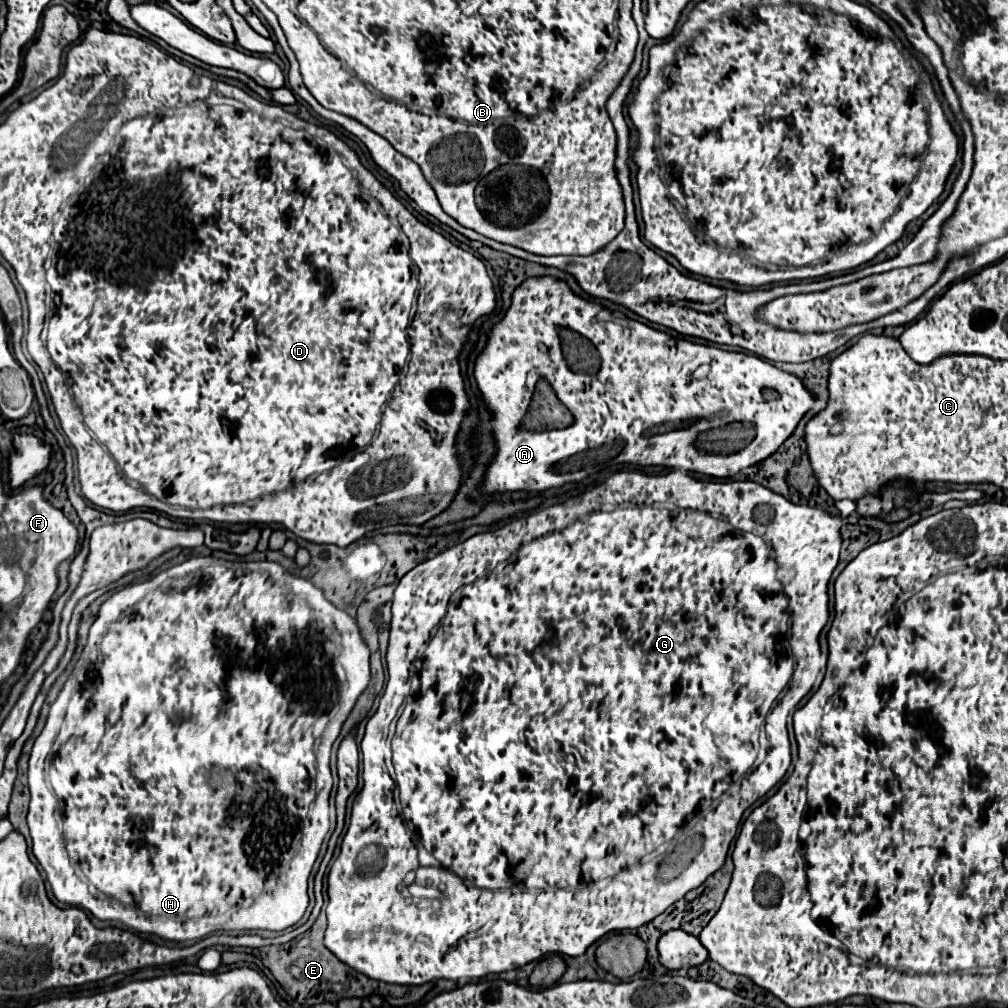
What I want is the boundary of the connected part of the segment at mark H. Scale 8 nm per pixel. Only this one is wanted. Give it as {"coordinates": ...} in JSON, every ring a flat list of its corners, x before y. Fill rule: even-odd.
{"coordinates":[[198,556,198,558,186,560,178,564,178,566,186,566,184,568,186,572,182,570,182,572,176,574,176,566,172,566,168,570,160,572,160,576,134,581,130,586,114,592,100,606,98,618,96,618,96,622,90,628,88,644,84,648,78,664,74,666,68,682,66,682,66,688,60,690,58,698,50,706,50,716,48,716,46,728,36,738,28,761,28,786,30,786,32,798,30,798,30,810,28,810,26,820,28,826,30,826,30,836,32,836,32,852,34,852,36,860,40,862,40,866,44,868,46,878,48,878,48,882,52,886,52,892,54,892,56,900,64,902,64,904,70,904,70,906,84,908,84,910,92,912,94,916,98,916,98,920,118,921,130,930,142,934,156,934,156,936,160,936,164,940,174,940,174,942,200,940,200,938,216,932,225,932,236,936,245,933,255,933,264,937,264,931,266,930,267,934,278,935,292,926,299,925,300,921,298,922,298,920,304,916,304,912,308,908,308,894,306,894,306,890,308,890,308,876,311,874,312,864,318,858,320,846,322,846,324,836,328,834,330,826,330,820,328,820,328,816,330,816,329,798,332,784,334,784,332,782,332,774,330,774,330,752,332,752,332,744,338,738,340,728,346,722,350,710,354,708,356,700,360,698,360,694,370,684,370,650,368,650,368,646,366,646,366,642,364,642,364,638,360,634,356,618,348,616,346,612,338,610,332,602,328,602,324,598,324,592,320,588,316,588,310,580,294,576,292,572,288,572,278,562,268,562,268,560,264,560,264,562,226,562,226,560,216,560,212,556],[328,620,334,620,334,626,328,626],[72,846,74,846,74,854,80,854,80,850,86,850,86,856,70,856,70,848],[80,874,84,874,88,882,84,882,80,878]]}

